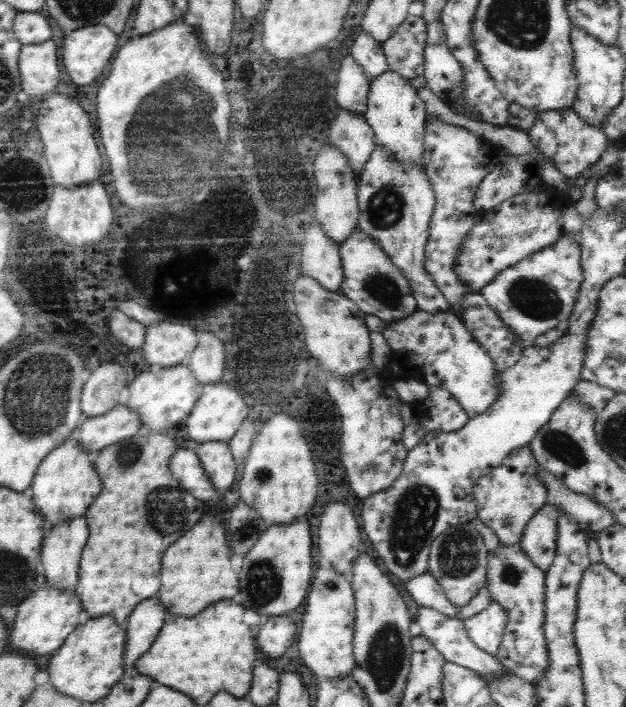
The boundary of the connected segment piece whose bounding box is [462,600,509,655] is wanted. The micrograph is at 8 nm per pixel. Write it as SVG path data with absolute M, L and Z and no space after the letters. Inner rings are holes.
M492 600L486 609L468 618L462 624L467 636L478 648L495 655L508 625L508 616L508 611Z

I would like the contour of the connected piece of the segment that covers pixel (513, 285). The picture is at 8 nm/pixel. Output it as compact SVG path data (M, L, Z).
M560 235L554 243L528 255L515 266L504 268L479 293L500 316L504 326L523 342L534 340L550 329L565 330L584 281L580 260L581 246L577 237Z

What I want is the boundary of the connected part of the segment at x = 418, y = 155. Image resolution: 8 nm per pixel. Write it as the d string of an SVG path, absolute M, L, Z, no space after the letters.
M386 70L370 81L367 109L364 117L374 131L375 145L384 146L393 158L402 163L418 163L423 160L427 110L411 80L398 72Z

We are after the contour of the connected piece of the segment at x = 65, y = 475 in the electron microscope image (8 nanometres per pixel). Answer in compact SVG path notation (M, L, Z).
M68 438L48 456L44 456L28 491L31 502L41 516L44 516L47 527L70 523L74 518L82 518L88 512L88 506L100 494L102 480L96 474L93 455L80 448L78 438Z

